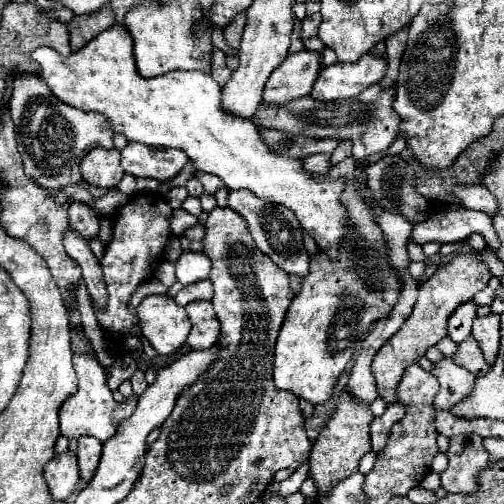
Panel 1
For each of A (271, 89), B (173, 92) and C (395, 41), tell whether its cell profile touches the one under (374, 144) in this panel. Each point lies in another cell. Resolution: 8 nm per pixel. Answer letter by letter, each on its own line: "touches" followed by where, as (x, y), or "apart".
A: touches (284, 103)
B: touches (255, 123)
C: touches (386, 85)

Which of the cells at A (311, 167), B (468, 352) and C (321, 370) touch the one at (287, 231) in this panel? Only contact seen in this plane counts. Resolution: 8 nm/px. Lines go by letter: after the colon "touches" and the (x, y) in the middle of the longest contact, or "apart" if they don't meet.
A: apart
B: apart
C: touches (308, 267)

